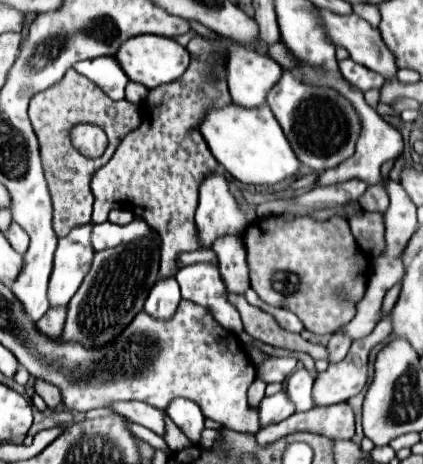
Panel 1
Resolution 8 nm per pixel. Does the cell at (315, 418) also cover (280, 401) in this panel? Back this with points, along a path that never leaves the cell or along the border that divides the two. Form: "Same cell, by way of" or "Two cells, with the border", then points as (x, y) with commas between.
Two cells, with the border (261, 427), (265, 427), (269, 424), (284, 421), (284, 419), (287, 419), (288, 417), (290, 417), (290, 415), (293, 415), (296, 412)

